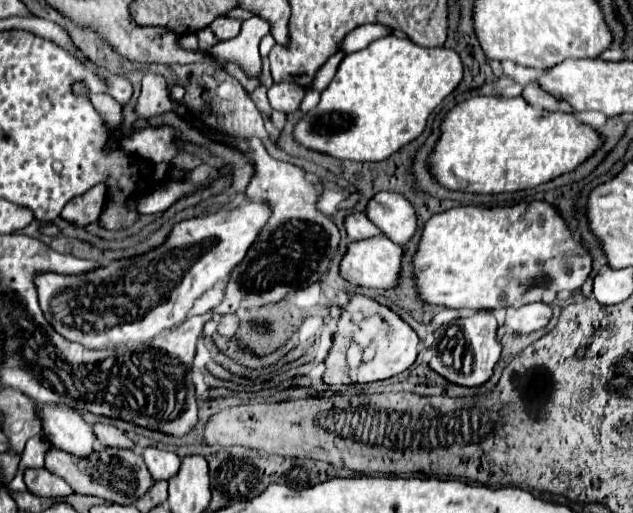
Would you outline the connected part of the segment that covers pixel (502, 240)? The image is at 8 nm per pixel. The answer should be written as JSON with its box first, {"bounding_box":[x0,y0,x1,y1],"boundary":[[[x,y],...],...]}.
{"bounding_box":[415,201,591,309],"boundary":[[[545,201],[491,209],[461,205],[433,215],[415,255],[421,299],[453,309],[523,307],[541,301],[545,289],[575,291],[587,281],[591,265],[587,247],[573,237],[561,213]]]}

